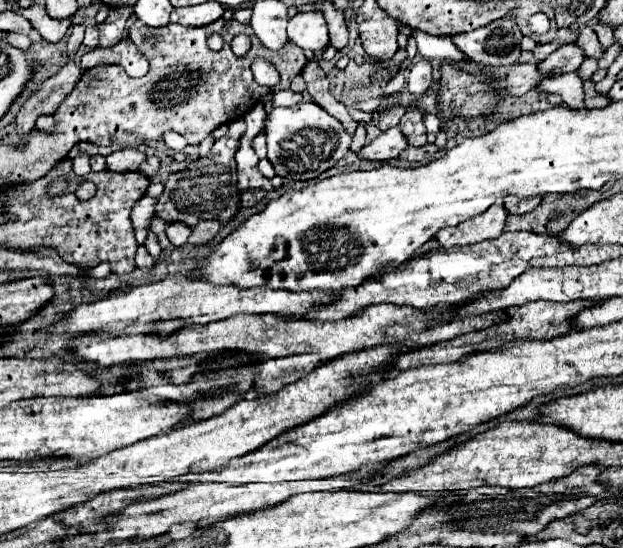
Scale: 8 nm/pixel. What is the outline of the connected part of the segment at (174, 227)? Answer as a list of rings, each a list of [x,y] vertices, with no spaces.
[[[169,222],[165,232],[167,232],[167,238],[171,240],[173,246],[181,246],[181,244],[187,242],[187,238],[191,234],[191,228],[187,224],[183,224],[183,222]]]

